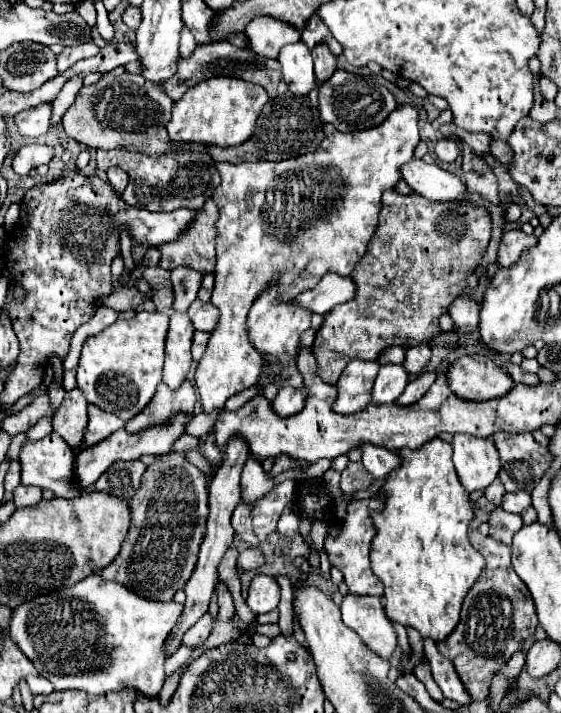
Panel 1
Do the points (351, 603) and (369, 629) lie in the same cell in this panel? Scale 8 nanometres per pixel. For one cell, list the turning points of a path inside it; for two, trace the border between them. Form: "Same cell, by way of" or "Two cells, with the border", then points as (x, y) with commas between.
Same cell, by way of (362, 615)

